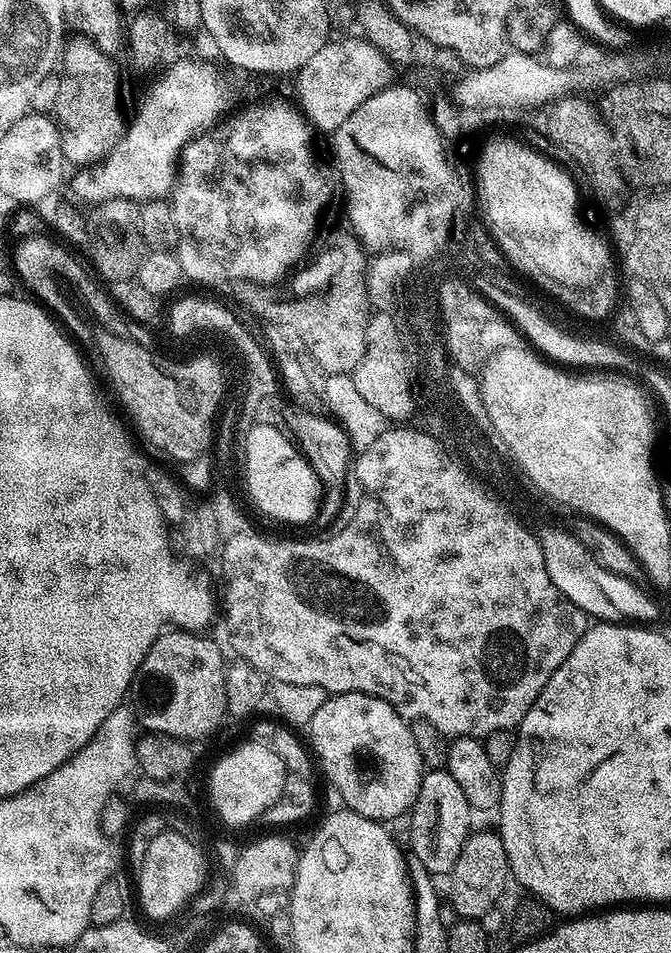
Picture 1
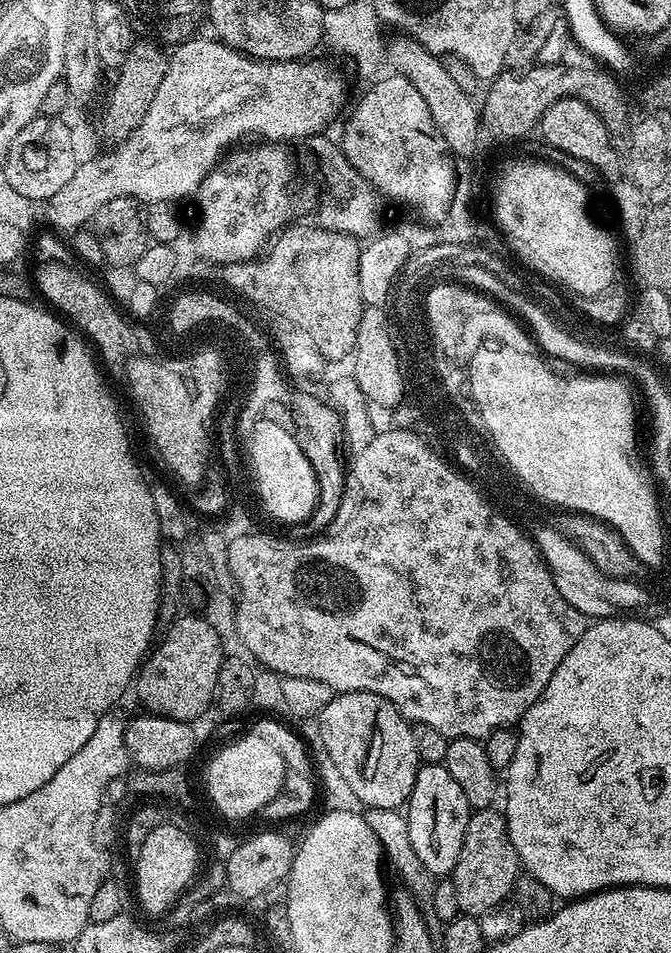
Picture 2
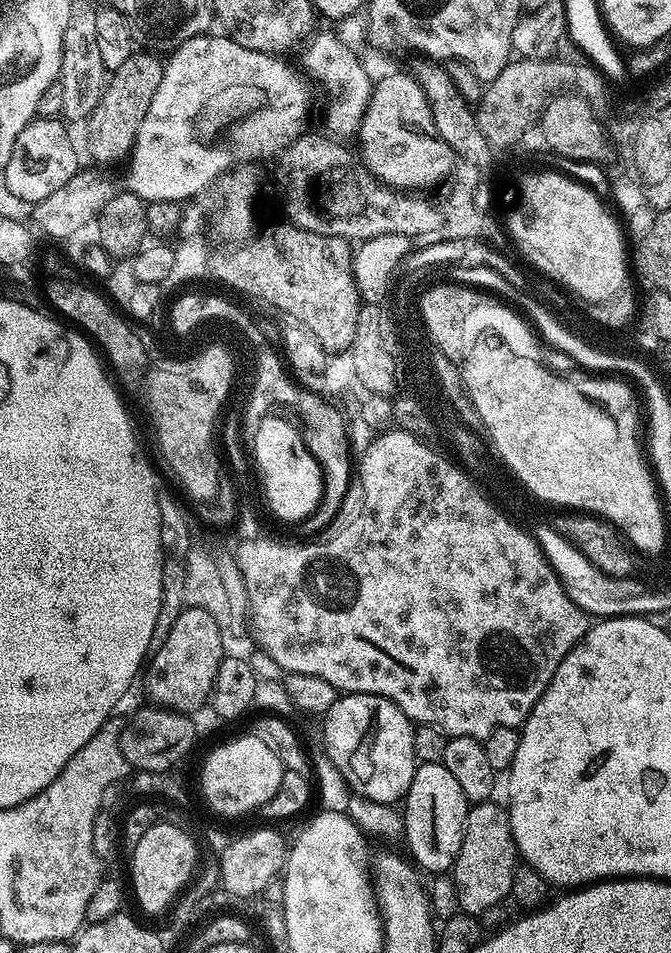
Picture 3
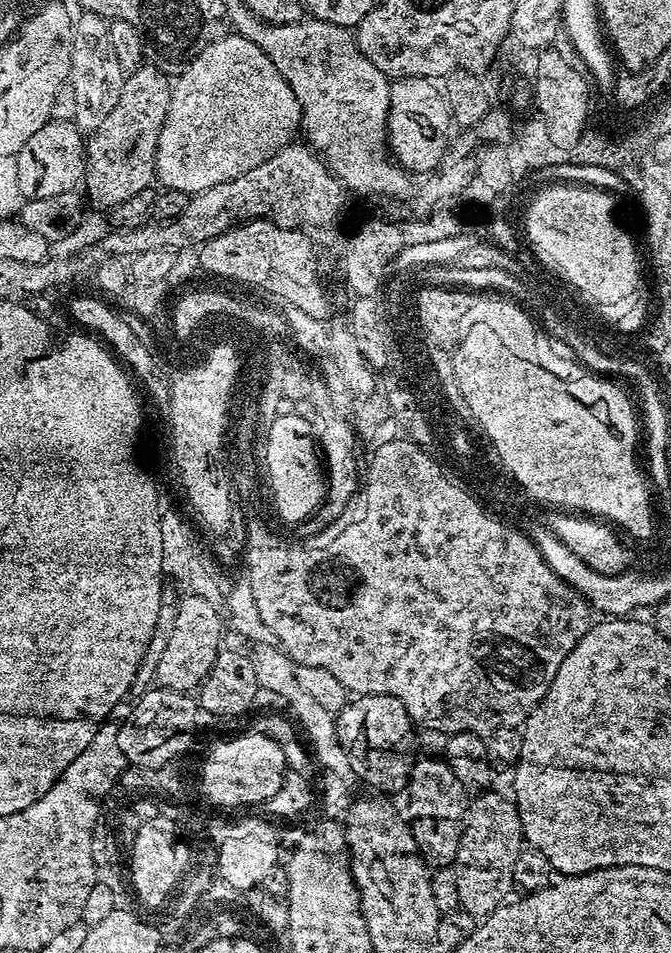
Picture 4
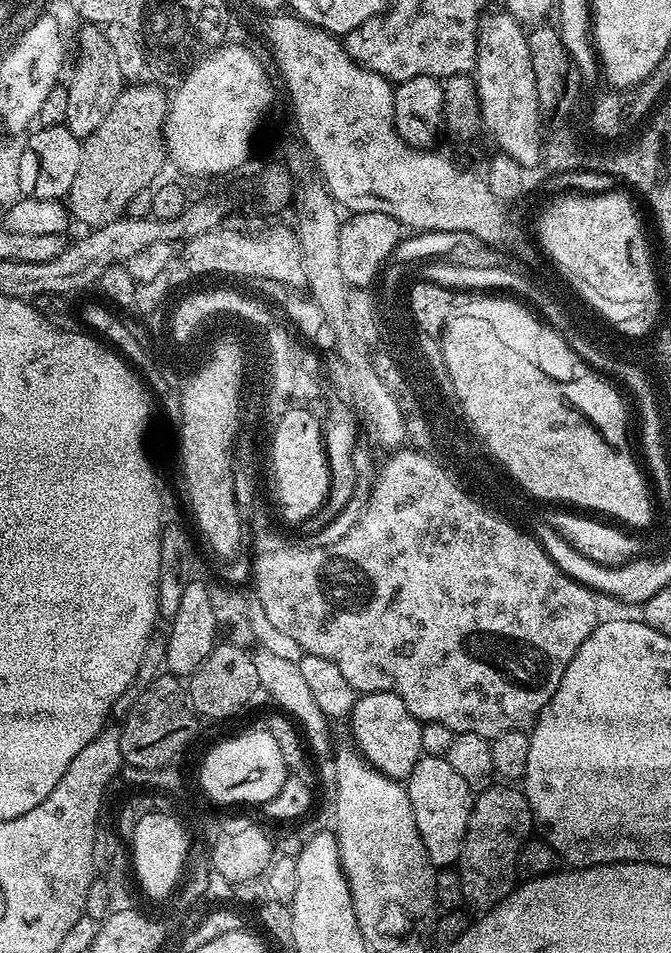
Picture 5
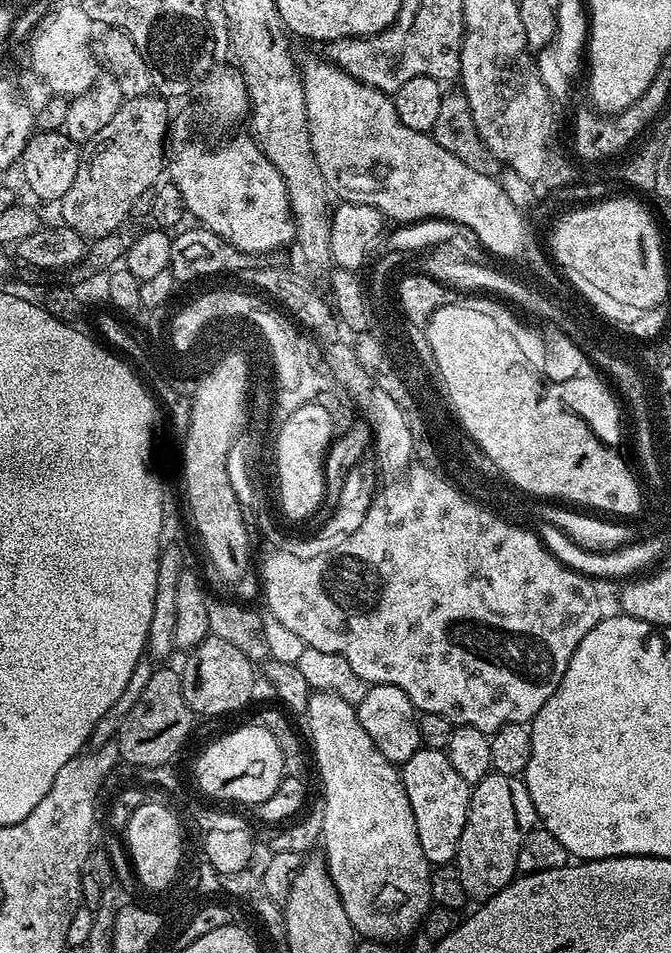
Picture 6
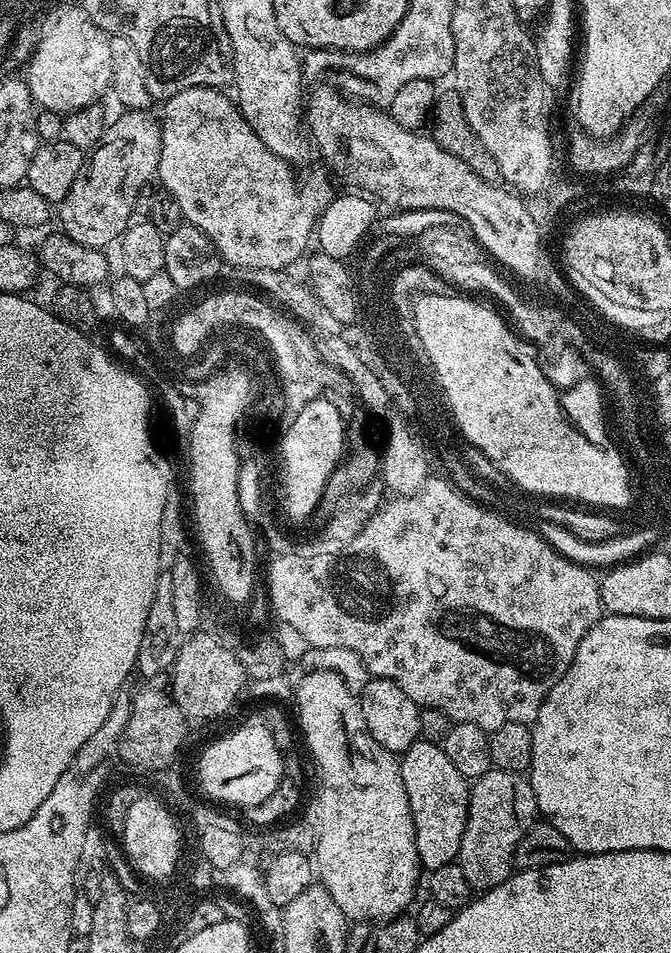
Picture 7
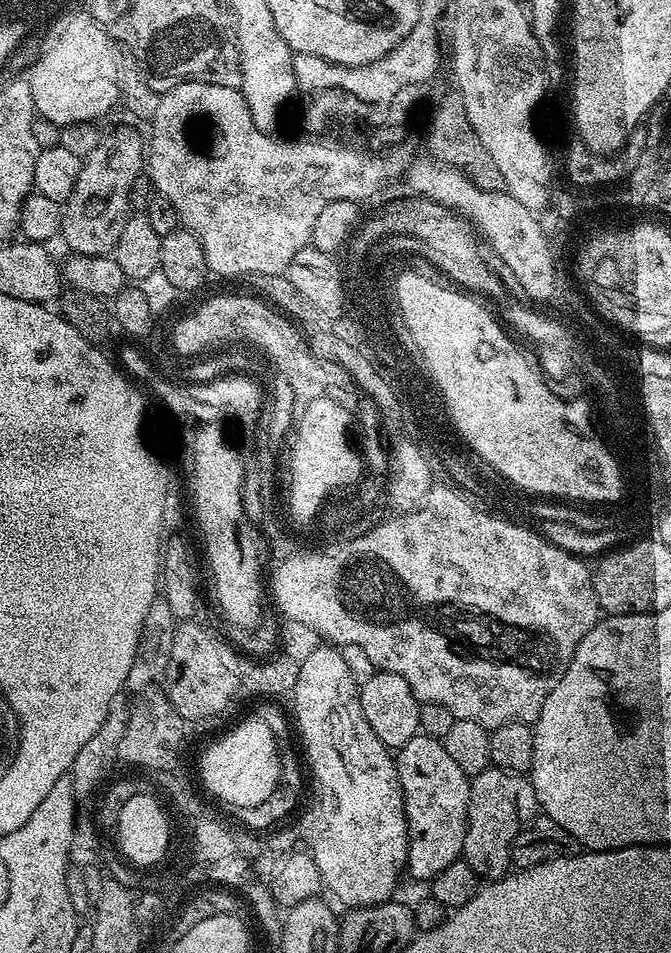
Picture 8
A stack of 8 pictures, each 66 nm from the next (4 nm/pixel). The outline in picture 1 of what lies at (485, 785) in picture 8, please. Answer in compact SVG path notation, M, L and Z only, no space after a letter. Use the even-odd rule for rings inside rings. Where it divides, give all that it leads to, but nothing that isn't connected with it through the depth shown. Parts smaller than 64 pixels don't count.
M473 831L462 846L462 854L458 854L458 862L454 862L450 873L452 879L452 896L450 903L454 910L465 920L480 920L500 900L500 895L510 885L506 846L502 846L499 831Z

